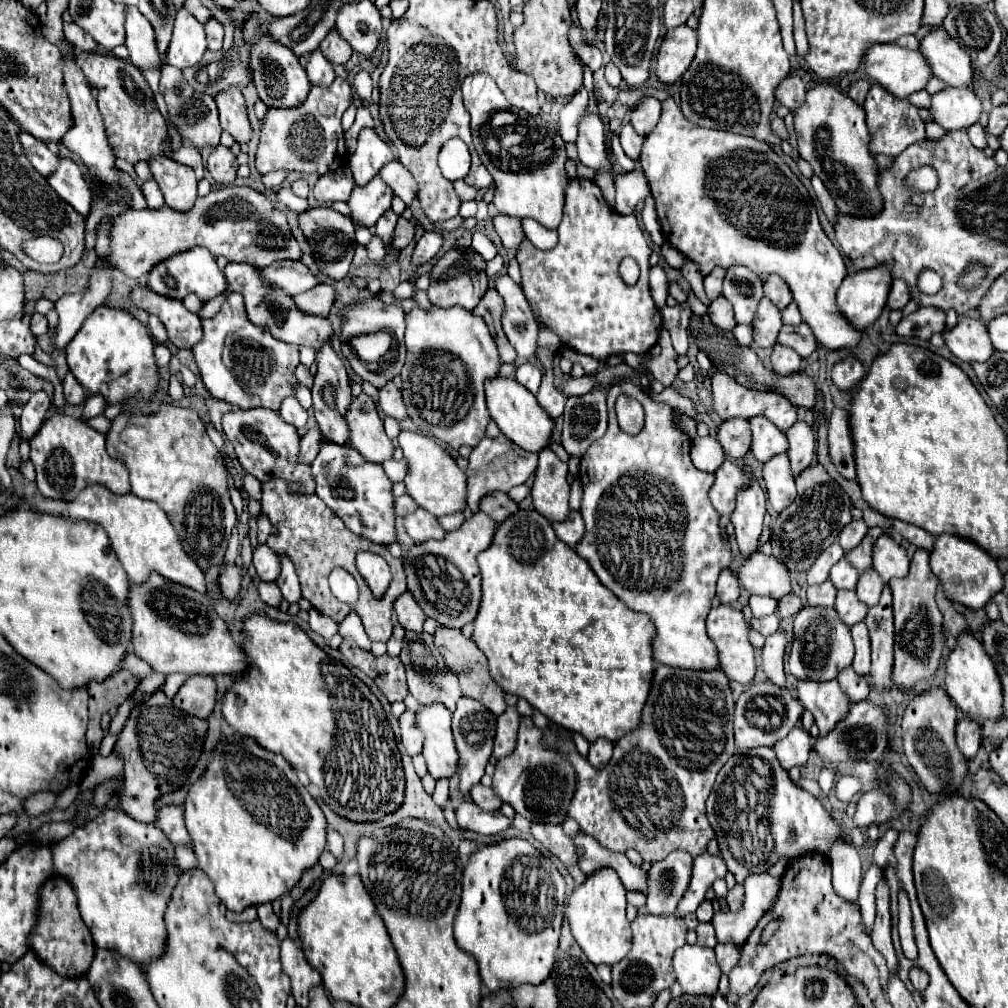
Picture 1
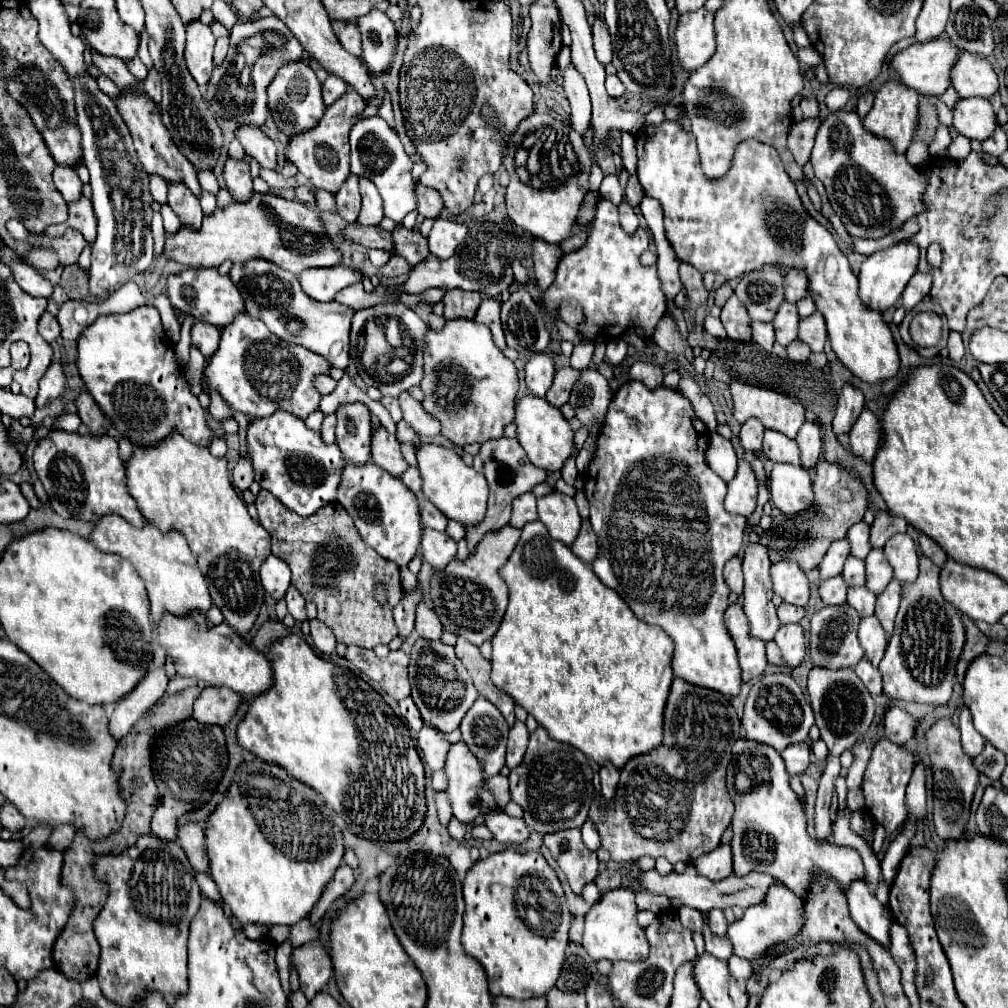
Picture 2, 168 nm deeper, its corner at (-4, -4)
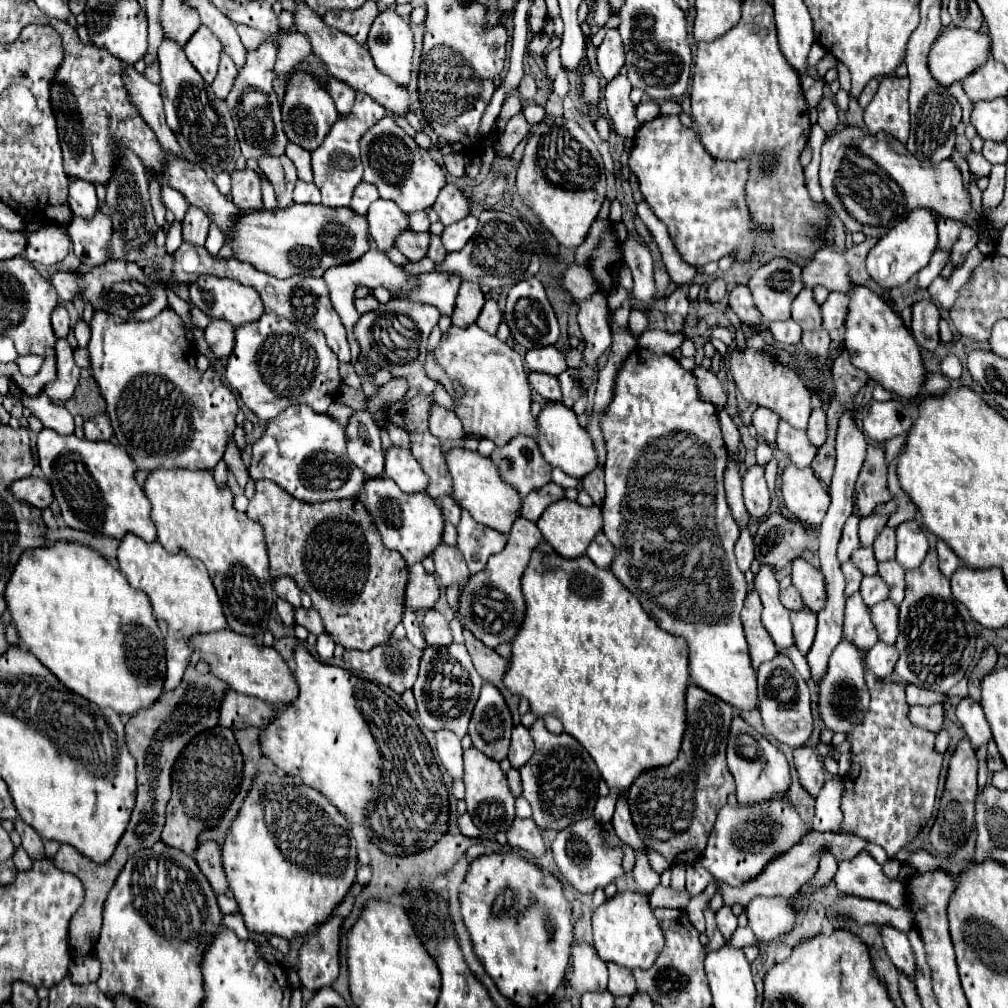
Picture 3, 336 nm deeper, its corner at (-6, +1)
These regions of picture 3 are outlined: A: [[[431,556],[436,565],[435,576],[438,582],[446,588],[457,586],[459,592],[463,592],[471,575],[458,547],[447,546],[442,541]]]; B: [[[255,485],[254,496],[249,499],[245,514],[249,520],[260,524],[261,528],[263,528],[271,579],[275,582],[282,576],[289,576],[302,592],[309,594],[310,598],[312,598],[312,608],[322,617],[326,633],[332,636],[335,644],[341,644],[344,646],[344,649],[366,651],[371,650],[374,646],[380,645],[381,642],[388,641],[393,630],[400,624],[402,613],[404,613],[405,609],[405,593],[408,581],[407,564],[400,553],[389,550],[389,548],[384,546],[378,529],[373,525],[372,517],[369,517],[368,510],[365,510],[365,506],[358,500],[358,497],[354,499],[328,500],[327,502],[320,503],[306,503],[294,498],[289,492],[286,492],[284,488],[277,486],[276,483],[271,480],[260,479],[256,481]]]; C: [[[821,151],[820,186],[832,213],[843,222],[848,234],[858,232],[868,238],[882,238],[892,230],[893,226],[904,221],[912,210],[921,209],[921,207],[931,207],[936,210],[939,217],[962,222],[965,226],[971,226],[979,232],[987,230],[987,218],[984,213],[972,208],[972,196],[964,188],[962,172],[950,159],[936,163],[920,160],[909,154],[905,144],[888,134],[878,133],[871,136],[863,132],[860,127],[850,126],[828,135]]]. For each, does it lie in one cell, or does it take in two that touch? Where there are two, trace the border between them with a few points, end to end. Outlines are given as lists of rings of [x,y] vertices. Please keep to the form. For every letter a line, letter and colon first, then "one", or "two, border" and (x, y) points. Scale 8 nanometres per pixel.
A: one
B: one
C: one

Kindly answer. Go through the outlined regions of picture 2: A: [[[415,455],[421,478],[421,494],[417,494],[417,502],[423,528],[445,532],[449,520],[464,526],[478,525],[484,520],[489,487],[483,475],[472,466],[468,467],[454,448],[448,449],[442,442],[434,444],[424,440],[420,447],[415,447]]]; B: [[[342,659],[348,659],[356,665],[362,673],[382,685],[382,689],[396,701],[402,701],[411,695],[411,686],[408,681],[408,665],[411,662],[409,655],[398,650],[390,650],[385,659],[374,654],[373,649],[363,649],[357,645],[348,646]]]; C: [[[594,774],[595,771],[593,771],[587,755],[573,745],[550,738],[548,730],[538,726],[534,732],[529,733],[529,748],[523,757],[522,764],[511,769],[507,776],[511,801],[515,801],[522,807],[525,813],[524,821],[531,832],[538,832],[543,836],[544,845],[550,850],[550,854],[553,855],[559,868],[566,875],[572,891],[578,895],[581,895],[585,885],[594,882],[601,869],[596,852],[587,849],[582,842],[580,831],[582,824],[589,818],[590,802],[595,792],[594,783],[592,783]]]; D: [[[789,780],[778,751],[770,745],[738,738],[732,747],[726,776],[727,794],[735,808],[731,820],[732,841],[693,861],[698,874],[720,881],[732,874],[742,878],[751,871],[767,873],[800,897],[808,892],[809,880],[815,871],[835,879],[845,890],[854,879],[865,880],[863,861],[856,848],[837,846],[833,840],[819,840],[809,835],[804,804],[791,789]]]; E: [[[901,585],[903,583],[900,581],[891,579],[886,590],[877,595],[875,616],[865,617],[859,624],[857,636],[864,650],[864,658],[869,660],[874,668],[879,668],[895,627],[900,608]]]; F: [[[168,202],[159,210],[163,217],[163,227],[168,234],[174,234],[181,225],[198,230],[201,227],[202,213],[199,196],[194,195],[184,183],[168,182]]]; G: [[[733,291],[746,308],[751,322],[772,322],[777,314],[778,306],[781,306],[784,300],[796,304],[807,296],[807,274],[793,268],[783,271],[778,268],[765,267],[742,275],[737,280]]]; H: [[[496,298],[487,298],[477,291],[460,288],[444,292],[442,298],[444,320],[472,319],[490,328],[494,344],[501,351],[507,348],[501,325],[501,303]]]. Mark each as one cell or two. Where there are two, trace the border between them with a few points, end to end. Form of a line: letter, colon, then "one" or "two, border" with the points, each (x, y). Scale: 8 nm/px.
A: two, border (421, 494), (434, 505), (449, 519)
B: one
C: two, border (579, 828), (565, 828), (556, 832), (546, 833), (543, 836)
D: two, border (731, 844), (731, 859), (733, 873)
E: two, border (875, 615), (875, 618), (881, 624), (887, 641)
F: two, border (166, 204), (177, 216), (181, 224)
G: two, border (784, 271), (782, 296), (785, 299)
H: two, border (484, 297), (477, 307), (473, 316), (474, 319)

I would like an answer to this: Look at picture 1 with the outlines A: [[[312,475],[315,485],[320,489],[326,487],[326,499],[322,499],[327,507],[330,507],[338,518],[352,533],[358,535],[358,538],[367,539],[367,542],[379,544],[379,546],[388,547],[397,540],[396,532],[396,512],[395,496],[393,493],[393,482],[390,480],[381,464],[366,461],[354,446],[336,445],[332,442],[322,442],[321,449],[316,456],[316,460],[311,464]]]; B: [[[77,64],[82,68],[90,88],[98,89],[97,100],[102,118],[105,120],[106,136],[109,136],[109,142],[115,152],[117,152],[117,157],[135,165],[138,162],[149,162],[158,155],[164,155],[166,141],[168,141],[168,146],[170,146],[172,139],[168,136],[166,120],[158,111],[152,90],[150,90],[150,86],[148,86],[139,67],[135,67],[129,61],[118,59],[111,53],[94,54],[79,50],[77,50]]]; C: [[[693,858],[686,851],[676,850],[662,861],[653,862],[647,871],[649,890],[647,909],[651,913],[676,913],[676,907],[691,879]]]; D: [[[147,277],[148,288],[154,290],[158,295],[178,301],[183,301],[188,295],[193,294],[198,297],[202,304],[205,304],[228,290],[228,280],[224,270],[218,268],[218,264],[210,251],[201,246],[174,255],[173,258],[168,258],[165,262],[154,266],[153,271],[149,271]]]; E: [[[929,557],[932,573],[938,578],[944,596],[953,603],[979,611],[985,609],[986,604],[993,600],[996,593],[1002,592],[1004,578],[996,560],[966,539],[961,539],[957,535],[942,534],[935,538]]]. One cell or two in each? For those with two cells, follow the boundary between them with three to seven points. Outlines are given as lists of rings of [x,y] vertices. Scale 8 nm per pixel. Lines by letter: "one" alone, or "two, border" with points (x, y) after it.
A: one
B: one
C: one
D: one
E: one

